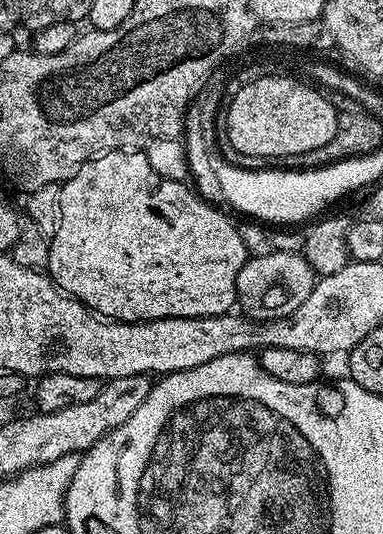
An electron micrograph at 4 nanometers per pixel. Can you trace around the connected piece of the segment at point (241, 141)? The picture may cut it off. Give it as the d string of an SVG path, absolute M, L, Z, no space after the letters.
M290 74L268 75L262 83L255 82L255 87L247 87L239 99L234 98L231 106L231 131L225 135L226 142L232 143L240 153L249 153L263 160L289 153L309 153L320 145L326 145L333 138L333 133L337 133L340 112L335 111L334 105L325 96L322 90L302 78Z

